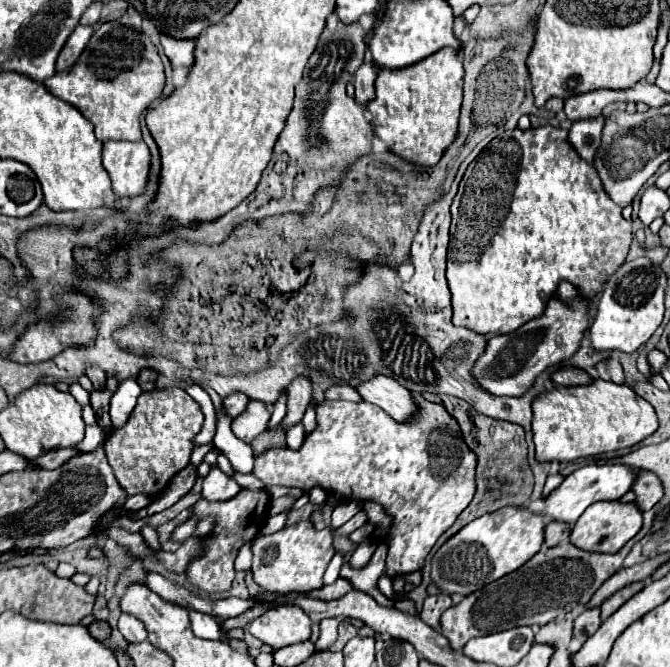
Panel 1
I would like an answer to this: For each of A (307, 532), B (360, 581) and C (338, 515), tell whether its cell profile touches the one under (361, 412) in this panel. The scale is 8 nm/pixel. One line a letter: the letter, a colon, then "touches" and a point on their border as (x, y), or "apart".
A: apart
B: touches (385, 555)
C: touches (353, 500)

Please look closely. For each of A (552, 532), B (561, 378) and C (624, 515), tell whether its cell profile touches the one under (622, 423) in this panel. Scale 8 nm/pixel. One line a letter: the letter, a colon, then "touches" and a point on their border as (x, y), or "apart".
A: apart
B: touches (576, 385)
C: apart

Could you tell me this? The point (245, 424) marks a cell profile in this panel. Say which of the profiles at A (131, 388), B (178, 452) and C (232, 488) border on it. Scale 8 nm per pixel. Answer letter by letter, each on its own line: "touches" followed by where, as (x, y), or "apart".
A: apart
B: apart
C: apart

